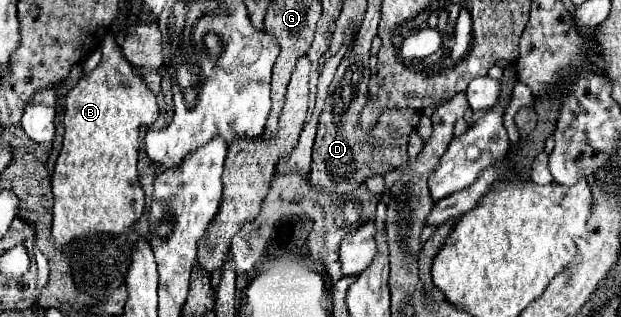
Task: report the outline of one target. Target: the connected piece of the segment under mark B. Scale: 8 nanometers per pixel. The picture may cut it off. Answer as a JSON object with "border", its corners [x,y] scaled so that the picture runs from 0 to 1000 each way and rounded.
{"border":[[[174,104],[164,129],[164,192],[106,306],[106,420],[84,546],[84,754],[90,773],[148,735],[196,735],[229,685],[232,603],[219,527],[222,432],[225,401],[245,394],[258,356],[248,293],[216,230],[184,110]]]}

